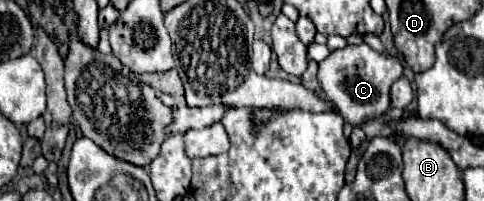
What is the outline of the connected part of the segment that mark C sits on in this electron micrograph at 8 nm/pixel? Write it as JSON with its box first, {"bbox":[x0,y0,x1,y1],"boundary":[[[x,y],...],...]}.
{"bbox":[318,44,402,126],"boundary":[[[348,44],[342,50],[334,50],[326,60],[318,64],[318,80],[322,90],[326,92],[326,98],[336,106],[344,120],[354,126],[380,118],[388,112],[390,86],[402,76],[402,72],[402,62],[396,56],[380,54],[368,44]]]}

